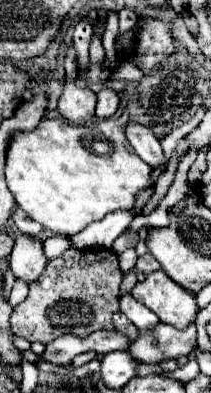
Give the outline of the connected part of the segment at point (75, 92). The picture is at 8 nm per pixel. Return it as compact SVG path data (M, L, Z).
M70 69L70 75L66 75L64 91L58 99L58 113L62 115L64 121L82 125L94 119L94 107L96 107L96 93L78 87L76 69Z

